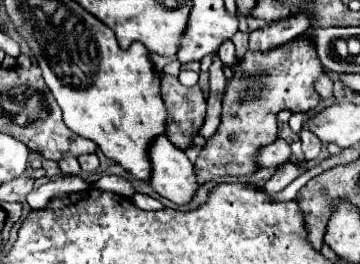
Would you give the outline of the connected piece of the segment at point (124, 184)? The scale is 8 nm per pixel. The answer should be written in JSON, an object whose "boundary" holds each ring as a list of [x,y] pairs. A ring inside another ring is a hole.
{"boundary":[[[102,176],[96,184],[94,184],[98,190],[106,190],[106,192],[114,192],[114,194],[120,194],[120,196],[132,196],[134,190],[130,186],[128,180],[120,178],[120,176]]]}

